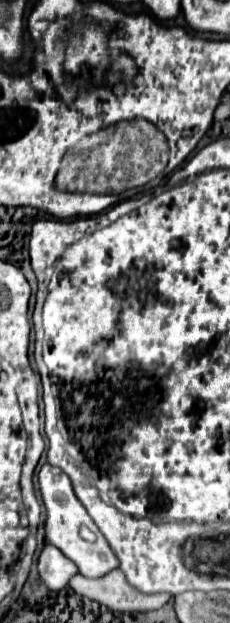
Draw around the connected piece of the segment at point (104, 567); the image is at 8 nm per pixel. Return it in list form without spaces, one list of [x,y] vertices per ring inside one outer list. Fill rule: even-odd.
[[[44,464],[38,472],[38,484],[40,484],[40,494],[42,494],[42,500],[44,500],[44,506],[46,506],[46,522],[44,522],[46,542],[50,542],[58,550],[62,550],[64,556],[68,556],[72,562],[76,562],[80,574],[84,574],[88,578],[104,576],[110,570],[118,568],[118,560],[116,560],[114,552],[110,550],[106,538],[102,536],[98,526],[94,524],[94,520],[88,516],[88,512],[80,504],[80,500],[76,498],[74,490],[72,490],[72,484],[70,484],[70,478],[60,468]],[[80,524],[86,524],[96,534],[94,542],[86,542],[84,538],[80,538],[80,534],[78,534]]]

